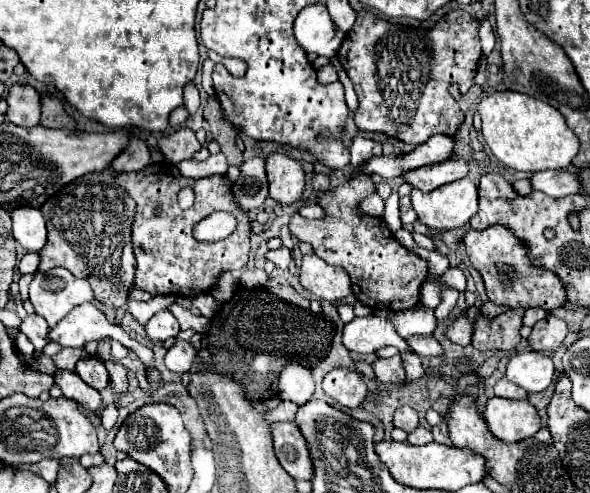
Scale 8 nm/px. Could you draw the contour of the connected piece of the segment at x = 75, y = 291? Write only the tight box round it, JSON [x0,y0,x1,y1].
[30,267,94,327]

